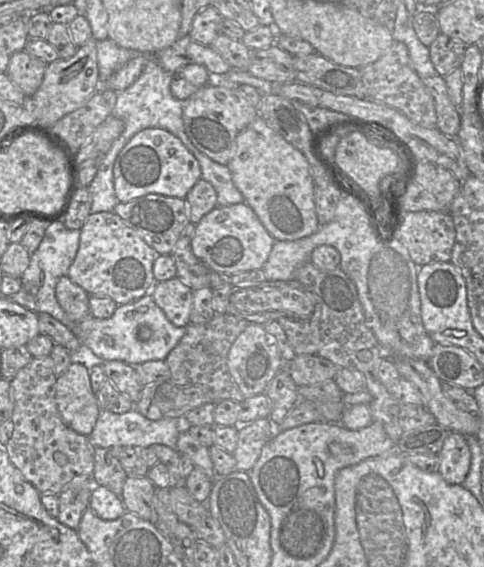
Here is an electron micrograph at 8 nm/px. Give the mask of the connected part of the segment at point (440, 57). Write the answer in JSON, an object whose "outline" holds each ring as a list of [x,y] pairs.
{"outline":[[[440,33],[430,44],[430,60],[440,76],[446,76],[451,71],[460,68],[467,44],[459,39]]]}

